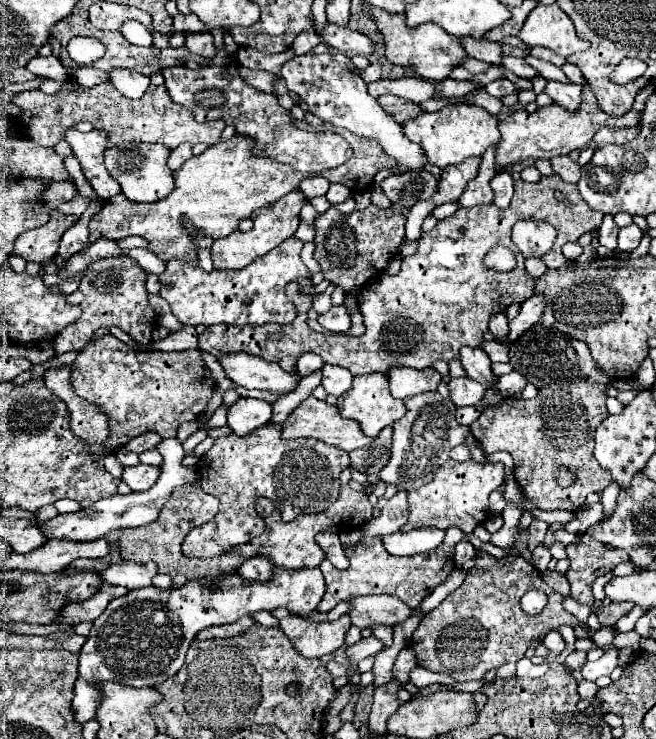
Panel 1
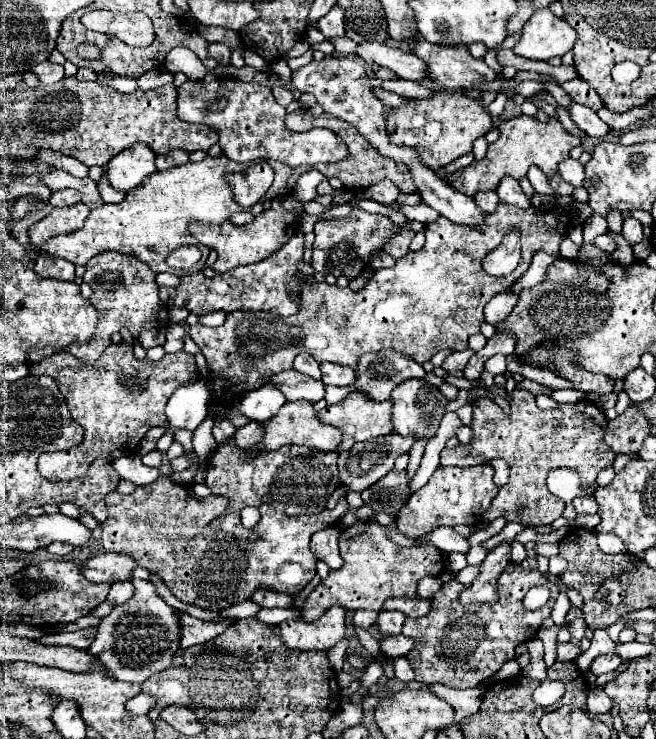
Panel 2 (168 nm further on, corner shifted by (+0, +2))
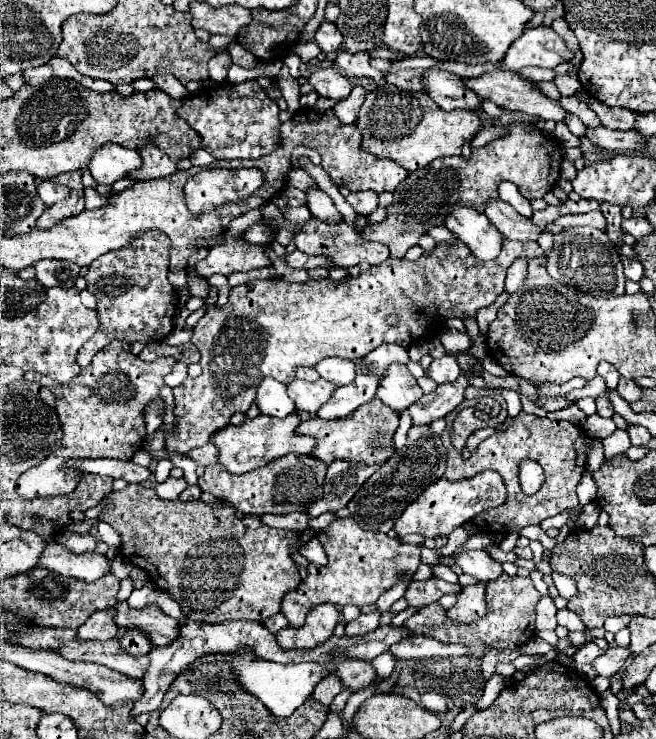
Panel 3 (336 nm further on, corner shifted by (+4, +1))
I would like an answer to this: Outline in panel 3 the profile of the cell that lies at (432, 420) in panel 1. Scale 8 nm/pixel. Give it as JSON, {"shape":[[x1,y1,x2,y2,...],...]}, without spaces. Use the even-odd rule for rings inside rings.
{"shape":[[392,364,386,376,382,378,376,396,394,412,402,412,414,402,418,402,424,396,424,392,406,366]]}

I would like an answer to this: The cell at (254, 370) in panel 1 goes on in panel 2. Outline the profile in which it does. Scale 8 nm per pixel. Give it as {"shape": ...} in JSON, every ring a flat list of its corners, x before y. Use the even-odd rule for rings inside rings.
{"shape":[[294,369,282,371,272,377,272,383,284,393,288,401,310,401,316,403,324,399,324,385,322,381,310,379]]}

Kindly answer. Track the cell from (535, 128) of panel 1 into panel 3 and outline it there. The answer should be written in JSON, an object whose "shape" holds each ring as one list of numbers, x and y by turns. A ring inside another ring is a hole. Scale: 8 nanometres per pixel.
{"shape":[[510,124,508,134,478,148,468,160,462,156,446,156,434,160,422,170,410,172,408,178,394,190,394,204,388,206,388,218,380,224,364,228,362,236,366,240,386,244,390,248,390,258,404,258,406,250,414,246,430,226,442,224,444,206,460,204,484,212,486,200,496,198,498,184,504,180,514,182,528,200,542,198,556,184,562,160,564,154,560,144,554,138,542,134,542,130,534,128,534,124]]}

